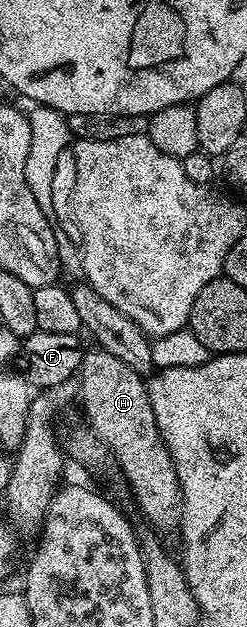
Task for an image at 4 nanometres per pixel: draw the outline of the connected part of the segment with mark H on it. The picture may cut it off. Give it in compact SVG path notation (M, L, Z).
M93 347L85 351L80 371L78 373L78 400L84 403L84 416L87 427L95 432L100 441L108 447L114 457L115 467L120 467L136 498L136 504L144 515L149 529L157 533L175 533L180 526L180 483L174 462L170 458L170 450L164 445L162 434L158 430L158 422L154 422L154 406L147 398L147 383L145 377L140 376L130 366L114 357L102 347Z

